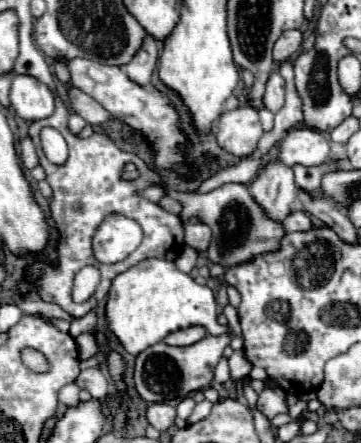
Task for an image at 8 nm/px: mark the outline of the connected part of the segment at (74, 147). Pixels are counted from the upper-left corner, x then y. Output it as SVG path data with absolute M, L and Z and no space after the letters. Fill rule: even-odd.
M55 96L53 116L49 116L45 120L35 120L29 128L29 136L33 138L33 144L37 148L39 162L41 162L45 174L47 174L47 182L53 188L53 196L51 196L51 202L49 202L49 212L51 212L51 218L55 222L55 228L59 230L59 242L57 242L57 256L59 258L57 258L57 264L45 264L45 260L39 260L39 262L31 264L29 270L27 270L27 278L37 288L37 294L41 296L41 300L57 302L57 304L75 304L71 300L71 286L73 286L75 274L83 266L95 266L101 272L101 284L99 284L97 292L83 304L97 304L97 300L105 300L105 296L111 288L111 280L117 274L135 266L137 262L147 260L147 258L163 258L165 260L165 258L169 258L171 252L173 252L173 258L177 258L181 254L183 246L185 246L185 242L183 242L183 222L177 214L171 214L171 212L163 210L159 204L153 204L153 202L145 200L143 196L135 194L139 188L143 188L143 182L145 182L145 188L149 188L151 184L161 180L155 170L147 168L147 164L143 160L139 160L135 154L119 150L107 134L93 134L89 138L79 138L79 136L71 134L67 130L67 118L69 118L67 106ZM45 126L51 126L51 128L59 130L63 134L67 146L69 146L69 158L61 166L49 164L45 154L43 154L39 132ZM125 164L135 164L139 176L133 178L133 180L125 180L123 178ZM113 212L119 212L123 216L129 216L129 218L137 220L143 228L145 238L143 238L141 246L133 254L129 254L123 262L105 266L105 264L101 264L93 258L91 238L93 238L97 226L103 222L103 218L113 214Z

